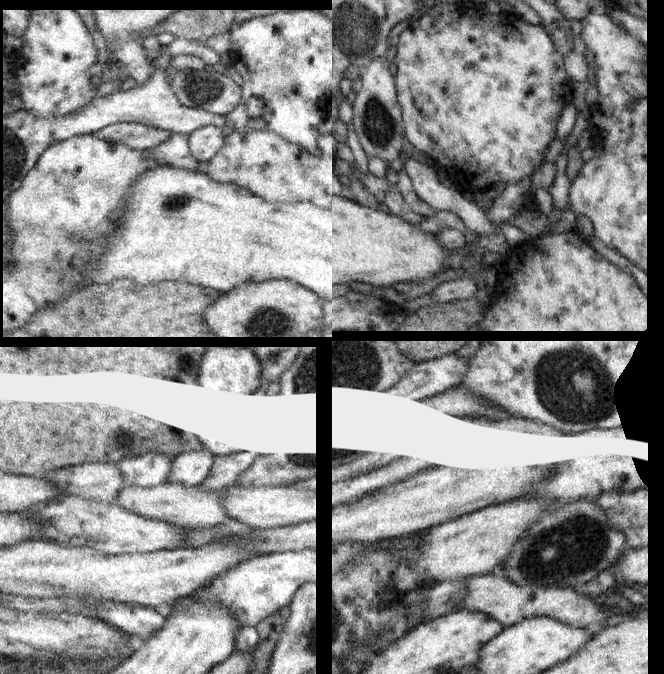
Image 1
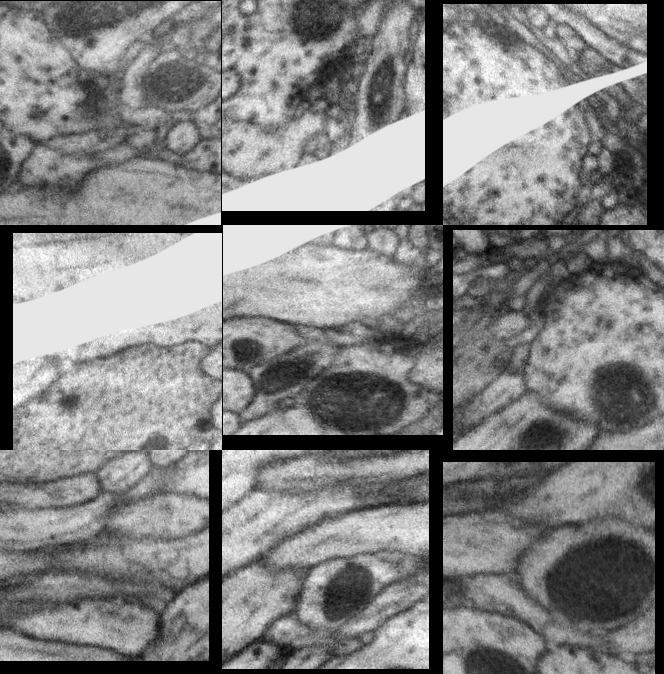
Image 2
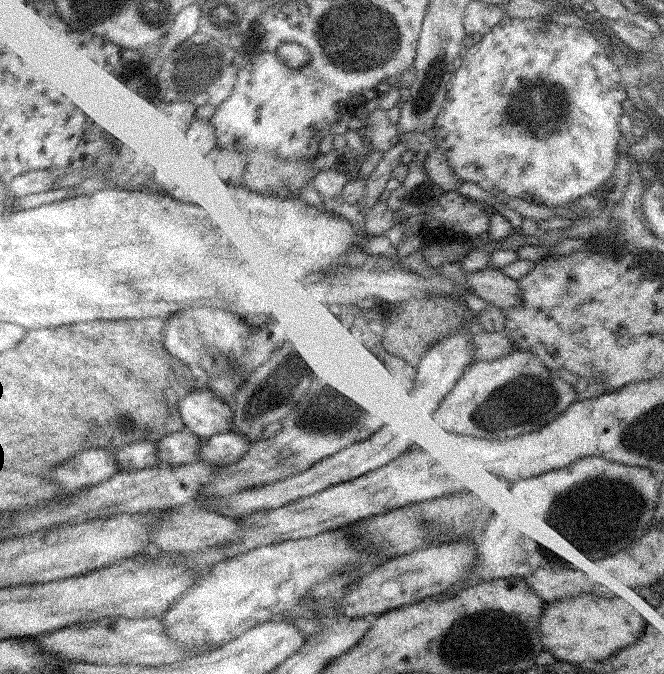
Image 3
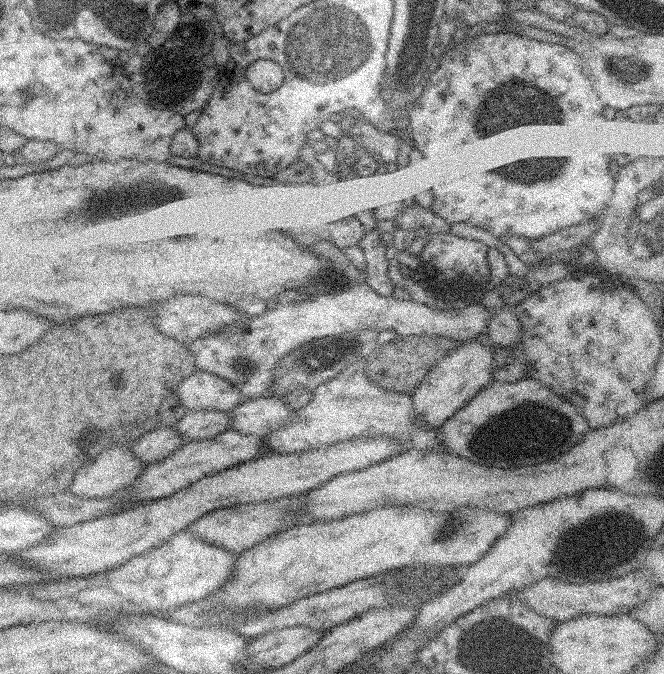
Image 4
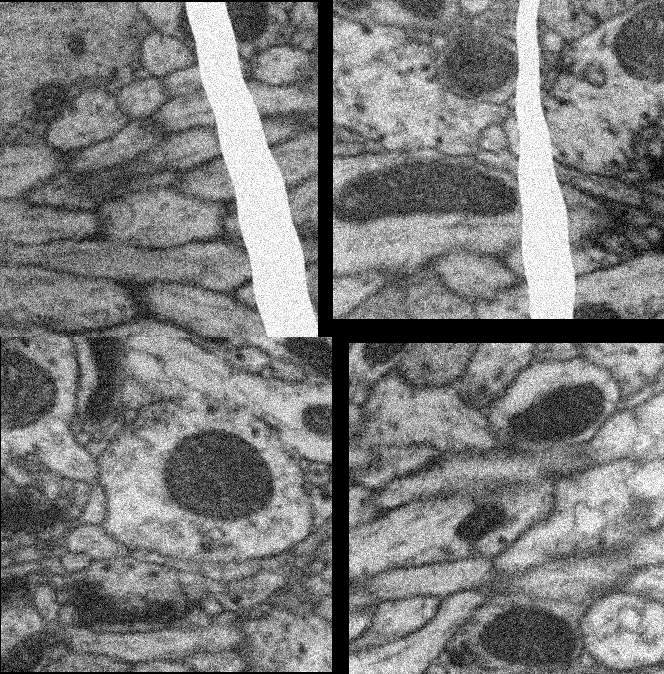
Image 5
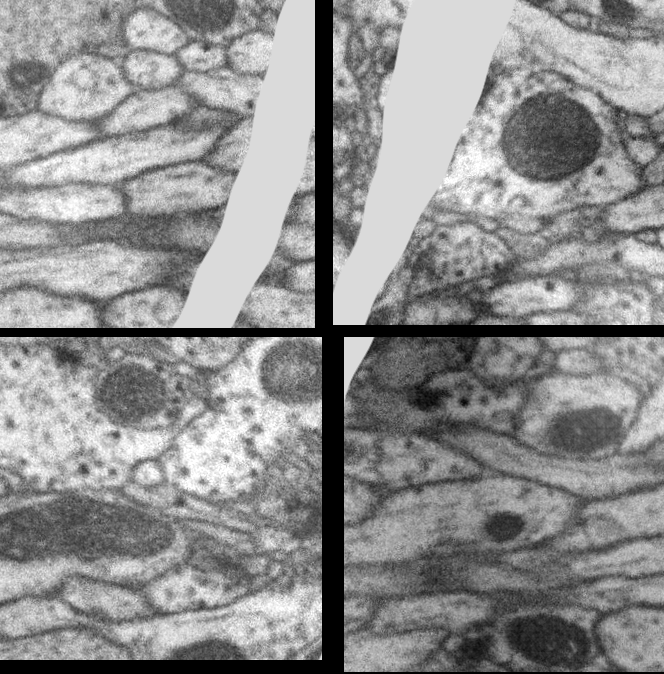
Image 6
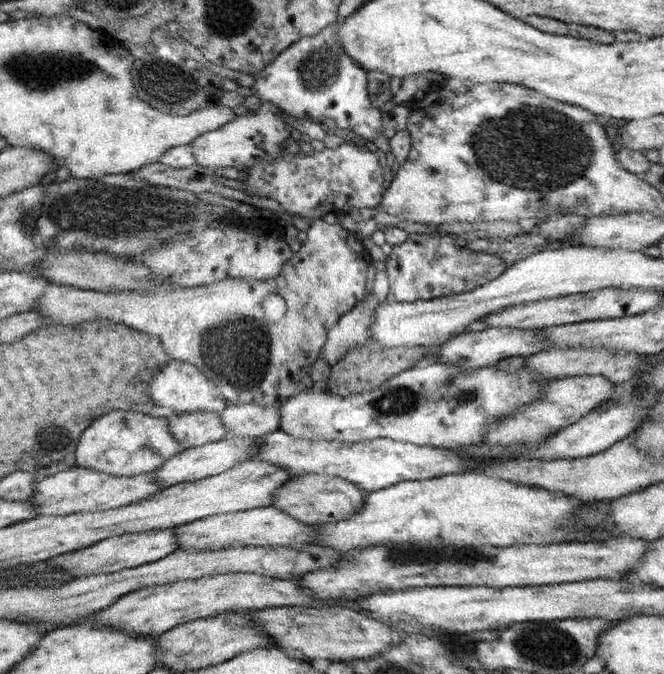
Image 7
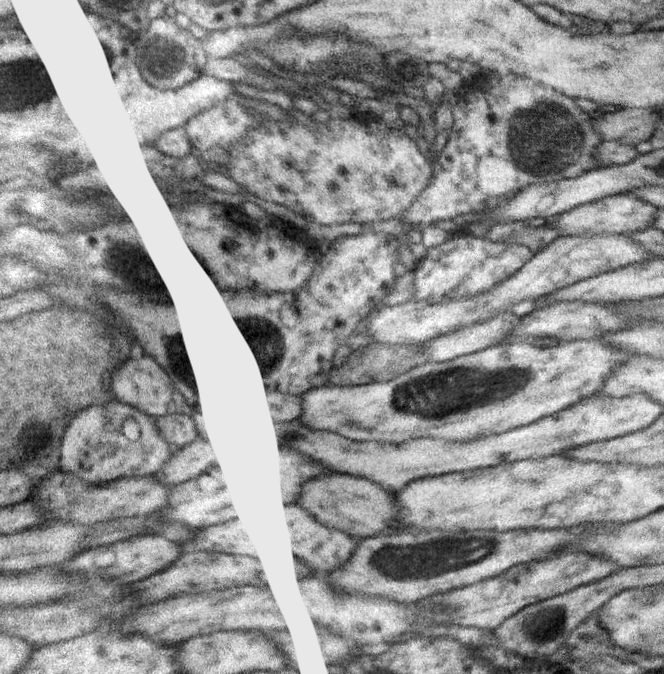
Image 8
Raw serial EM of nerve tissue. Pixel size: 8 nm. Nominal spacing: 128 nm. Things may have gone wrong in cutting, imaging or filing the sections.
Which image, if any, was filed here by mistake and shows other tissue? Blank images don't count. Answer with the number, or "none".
none

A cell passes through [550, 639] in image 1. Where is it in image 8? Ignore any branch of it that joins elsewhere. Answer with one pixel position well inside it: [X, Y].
[660, 620]

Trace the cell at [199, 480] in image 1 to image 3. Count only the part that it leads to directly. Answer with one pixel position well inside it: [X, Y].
[225, 450]

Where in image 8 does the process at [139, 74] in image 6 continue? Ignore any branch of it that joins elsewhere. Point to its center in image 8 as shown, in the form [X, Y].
[178, 431]

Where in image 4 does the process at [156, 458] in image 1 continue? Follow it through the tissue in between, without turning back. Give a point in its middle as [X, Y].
[197, 426]

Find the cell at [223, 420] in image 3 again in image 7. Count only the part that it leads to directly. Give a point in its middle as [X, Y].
[180, 387]

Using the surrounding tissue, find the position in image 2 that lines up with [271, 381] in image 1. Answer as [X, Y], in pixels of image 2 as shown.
[284, 398]

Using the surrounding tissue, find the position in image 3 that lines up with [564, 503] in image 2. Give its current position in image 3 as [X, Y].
[554, 452]

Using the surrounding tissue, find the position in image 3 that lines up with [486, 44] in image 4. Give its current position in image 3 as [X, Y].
[508, 35]

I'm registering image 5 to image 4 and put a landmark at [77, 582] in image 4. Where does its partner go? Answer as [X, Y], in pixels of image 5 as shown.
[42, 228]

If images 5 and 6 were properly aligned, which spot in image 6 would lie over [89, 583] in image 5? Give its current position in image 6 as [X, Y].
[434, 246]

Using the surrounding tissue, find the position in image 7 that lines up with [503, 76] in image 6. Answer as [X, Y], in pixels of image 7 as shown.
[452, 78]

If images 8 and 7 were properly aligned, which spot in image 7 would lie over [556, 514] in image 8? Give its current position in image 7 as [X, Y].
[544, 535]

